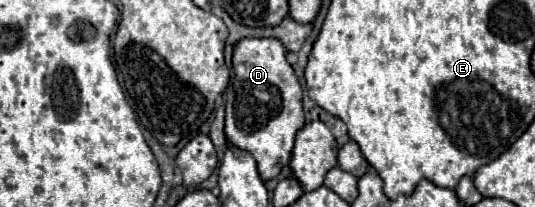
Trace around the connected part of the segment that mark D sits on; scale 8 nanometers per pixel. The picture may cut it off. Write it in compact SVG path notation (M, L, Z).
M242 38L234 46L232 56L234 66L234 98L226 98L226 136L230 142L242 150L248 150L258 164L258 172L262 180L270 180L280 174L282 166L288 164L294 136L304 126L304 112L302 112L302 88L292 66L286 60L286 50L278 38Z

